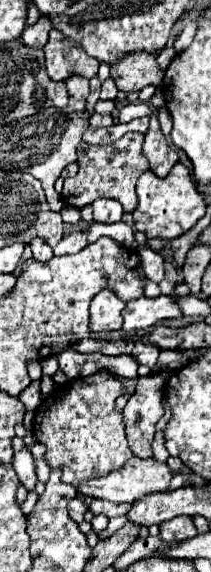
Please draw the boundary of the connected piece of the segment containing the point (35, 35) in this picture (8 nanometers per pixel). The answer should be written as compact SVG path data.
M41 16L33 26L25 28L23 34L21 34L21 40L27 44L27 46L37 46L37 48L43 48L47 44L47 38L49 38L49 30L53 28L51 24L51 18L49 16Z

